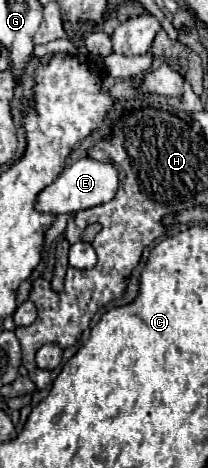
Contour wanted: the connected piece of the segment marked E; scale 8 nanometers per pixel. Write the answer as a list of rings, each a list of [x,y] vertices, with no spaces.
[[[80,158],[70,164],[44,192],[40,192],[36,208],[50,214],[74,214],[86,208],[94,208],[110,202],[118,192],[118,170],[110,162],[98,162],[94,158]]]

